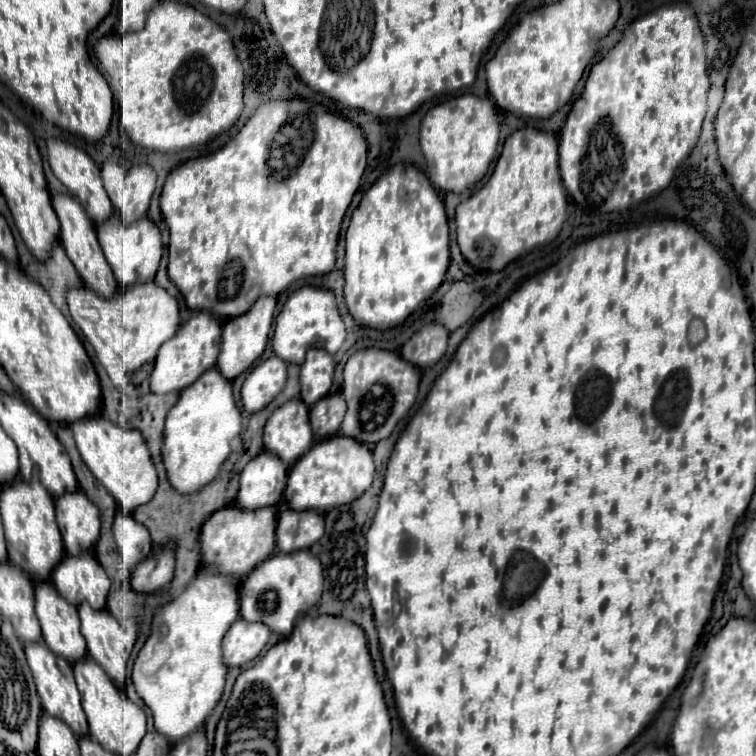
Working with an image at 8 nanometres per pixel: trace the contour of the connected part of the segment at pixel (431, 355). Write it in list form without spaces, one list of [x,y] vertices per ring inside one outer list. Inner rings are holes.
[[[428,322],[404,342],[400,354],[410,364],[428,368],[446,354],[446,348],[448,348],[448,330],[440,322]]]

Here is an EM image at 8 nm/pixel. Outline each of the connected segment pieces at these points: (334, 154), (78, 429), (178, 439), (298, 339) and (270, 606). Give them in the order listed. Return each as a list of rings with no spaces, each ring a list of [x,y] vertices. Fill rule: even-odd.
[[[270,100],[260,104],[228,144],[212,154],[178,164],[166,176],[160,210],[170,230],[168,278],[184,294],[186,304],[192,310],[206,310],[218,318],[240,316],[256,298],[276,296],[294,280],[326,274],[334,268],[340,224],[360,186],[366,168],[368,142],[356,122],[330,112],[320,104],[318,112],[310,116],[312,126],[308,120],[302,120],[302,116],[284,124],[284,118],[292,114],[292,106],[296,106],[296,100]],[[270,160],[292,160],[292,170],[296,172],[292,178],[272,178],[274,166]]]
[[[92,416],[72,422],[72,432],[82,460],[98,478],[98,482],[104,484],[106,490],[116,498],[124,514],[132,514],[136,506],[146,504],[154,496],[158,486],[156,468],[148,446],[144,446],[144,438],[140,438],[140,430],[124,430],[102,416]]]
[[[218,368],[202,374],[188,390],[180,392],[176,406],[166,416],[164,462],[168,478],[178,492],[194,492],[214,480],[230,454],[230,442],[242,432],[242,418],[234,402],[232,384]]]
[[[302,286],[296,292],[292,292],[282,306],[276,328],[272,336],[272,348],[274,354],[286,362],[302,364],[306,356],[306,348],[312,344],[316,348],[324,348],[330,354],[336,354],[344,342],[344,322],[338,312],[336,294],[328,288],[316,288],[316,286]]]
[[[298,550],[296,554],[272,554],[240,586],[240,614],[248,622],[262,622],[272,632],[288,636],[294,628],[294,618],[316,606],[324,588],[322,564],[310,550]]]

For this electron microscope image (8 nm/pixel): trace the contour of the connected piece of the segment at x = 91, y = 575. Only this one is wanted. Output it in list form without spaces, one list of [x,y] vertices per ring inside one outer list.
[[[88,552],[76,554],[76,558],[66,554],[52,572],[52,584],[68,602],[80,604],[88,600],[92,608],[100,610],[106,606],[112,582],[94,554]]]

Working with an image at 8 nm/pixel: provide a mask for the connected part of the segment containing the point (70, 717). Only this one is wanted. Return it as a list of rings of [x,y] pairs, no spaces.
[[[44,642],[24,644],[24,650],[26,650],[28,666],[30,666],[32,674],[34,674],[38,696],[42,698],[44,712],[48,712],[50,716],[62,718],[72,728],[72,732],[76,736],[88,734],[88,722],[84,718],[84,710],[80,706],[80,692],[76,690],[76,682],[72,678],[70,662],[64,662],[64,658],[60,658],[58,654],[52,654],[52,650],[48,650],[48,646],[44,646]]]

